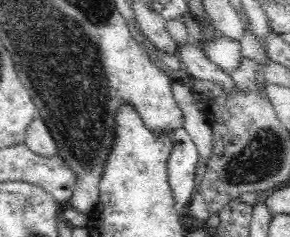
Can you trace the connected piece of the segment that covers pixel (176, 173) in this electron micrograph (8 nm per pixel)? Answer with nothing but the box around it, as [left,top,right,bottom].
[168,127,198,211]

